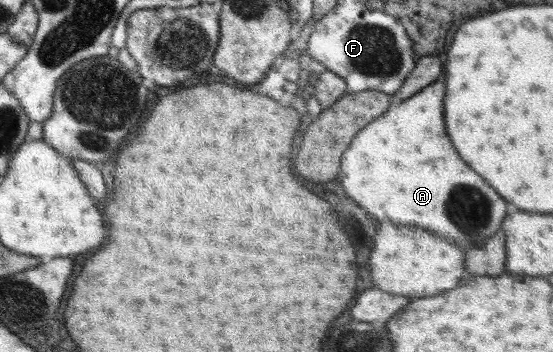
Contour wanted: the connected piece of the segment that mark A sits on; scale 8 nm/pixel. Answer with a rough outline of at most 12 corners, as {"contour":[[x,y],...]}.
{"contour":[[445,81],[392,105],[341,157],[379,221],[465,250],[507,201],[455,151]]}

